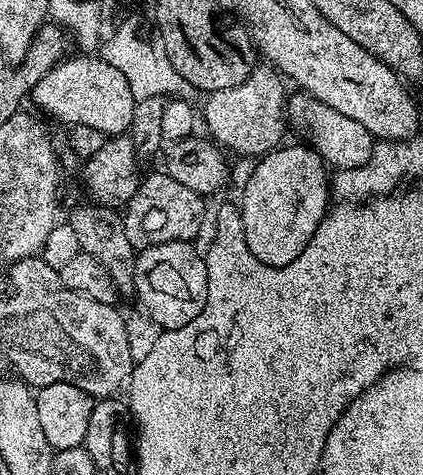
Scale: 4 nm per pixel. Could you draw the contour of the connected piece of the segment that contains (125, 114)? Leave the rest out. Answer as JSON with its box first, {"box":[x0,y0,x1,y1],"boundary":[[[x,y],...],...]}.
{"box":[30,54,136,136],"boundary":[[[76,54],[59,62],[53,69],[32,89],[30,99],[34,104],[47,112],[49,115],[65,122],[67,126],[75,125],[94,127],[106,136],[124,135],[134,118],[134,106],[136,100],[131,91],[130,83],[127,82],[126,75],[118,67],[111,66],[104,57],[95,54]]]}

